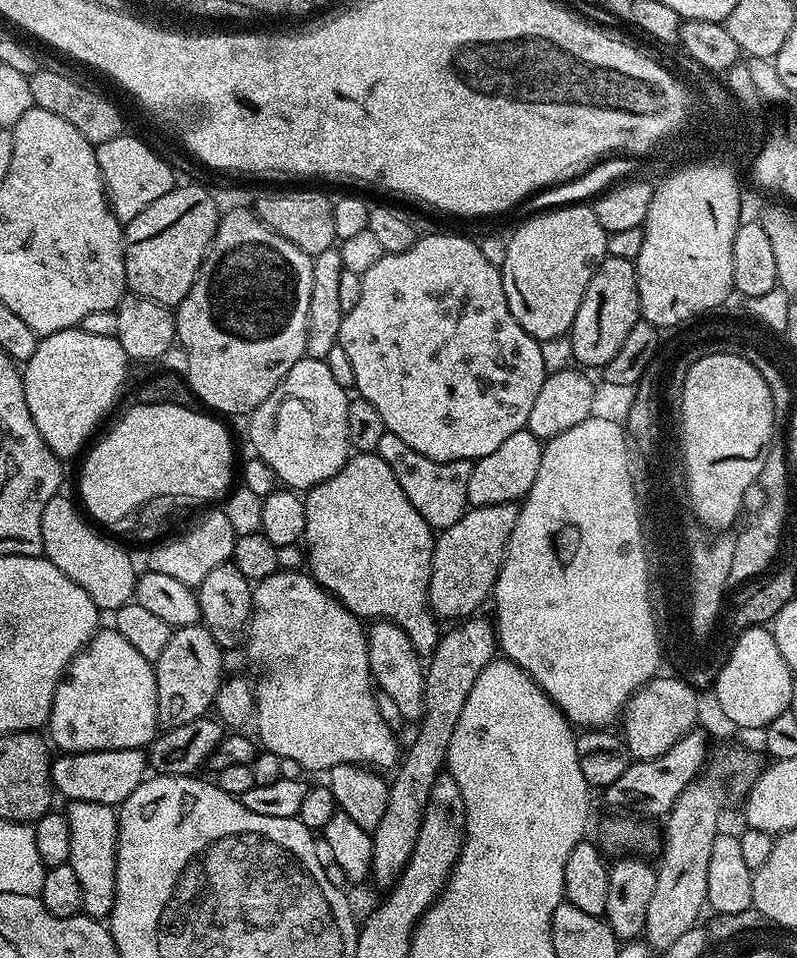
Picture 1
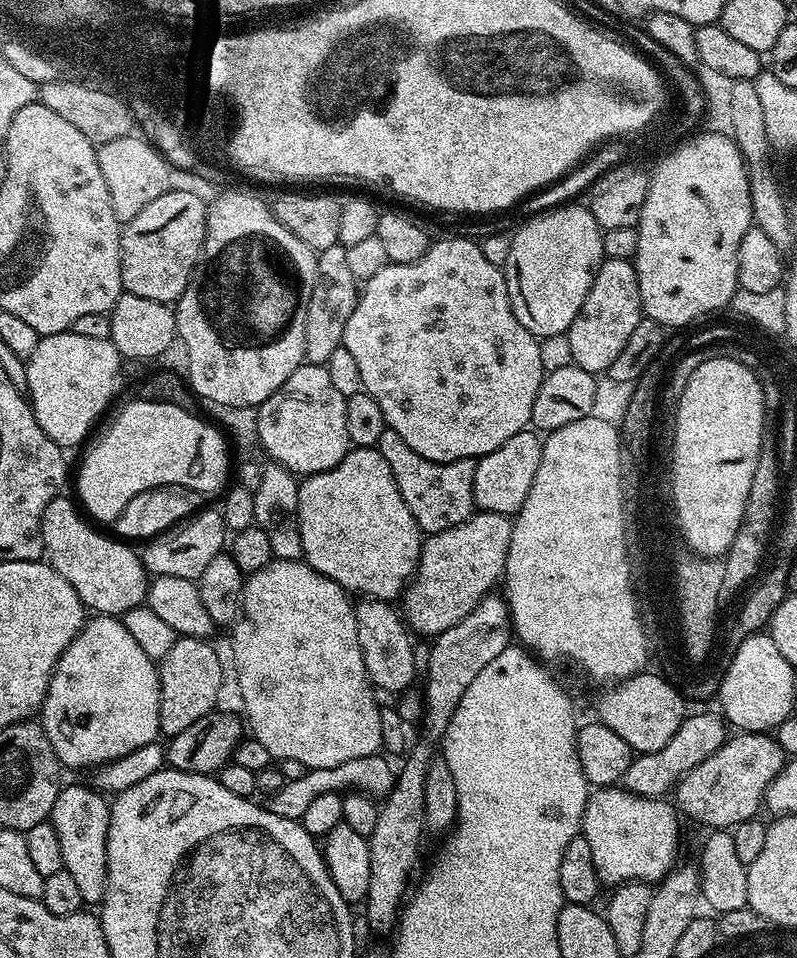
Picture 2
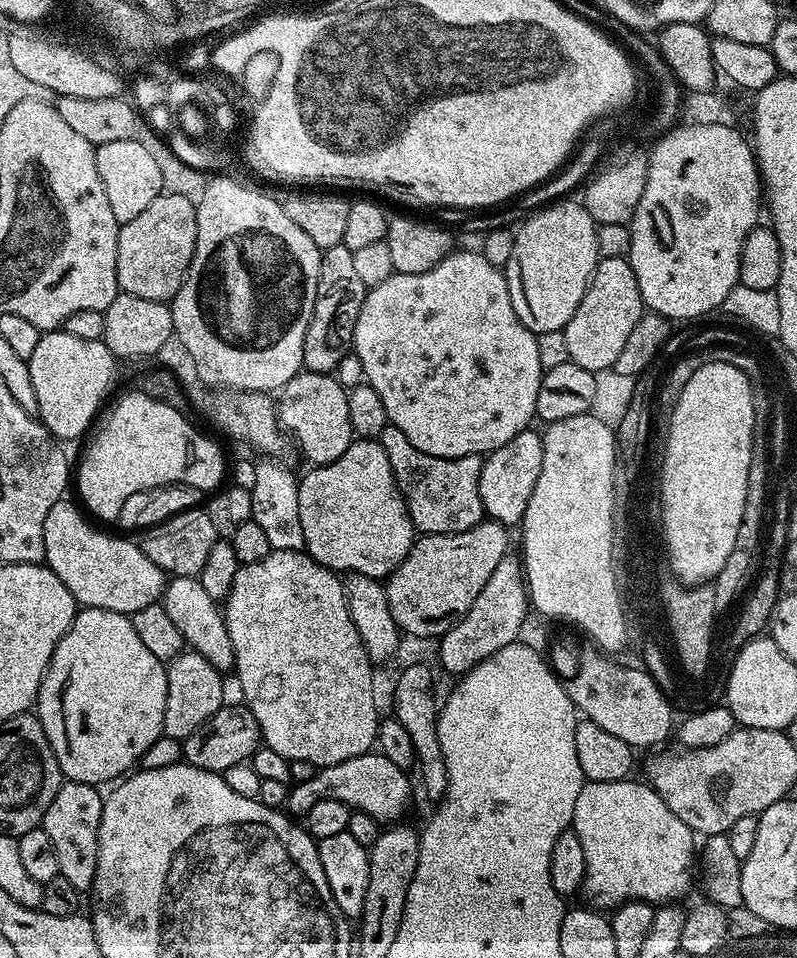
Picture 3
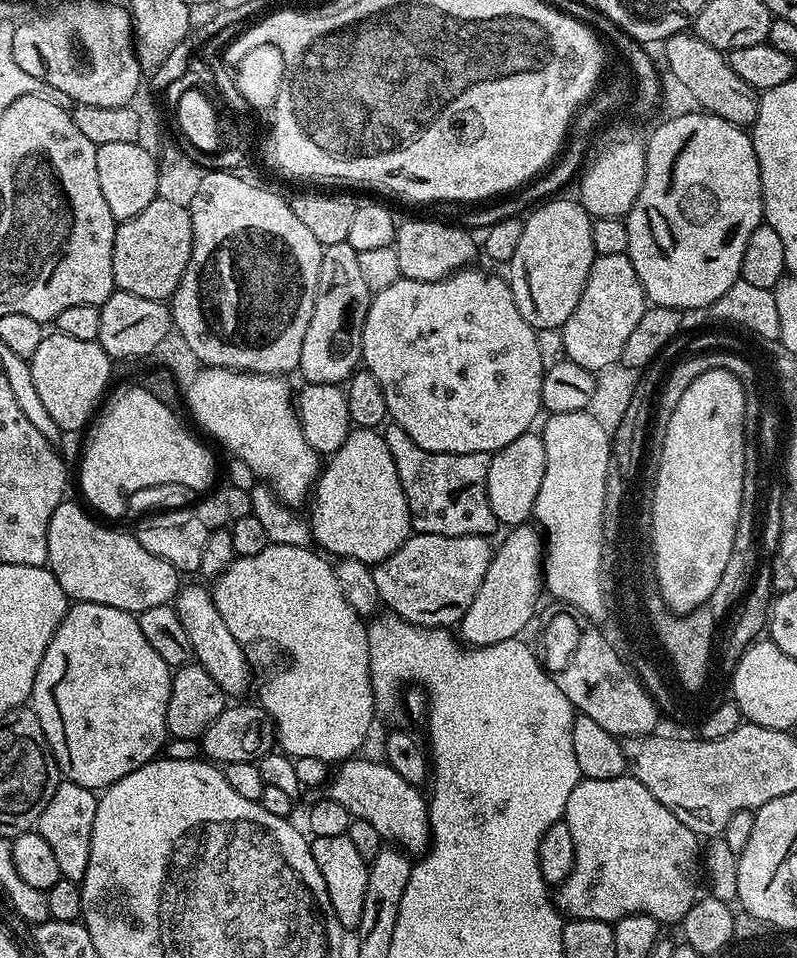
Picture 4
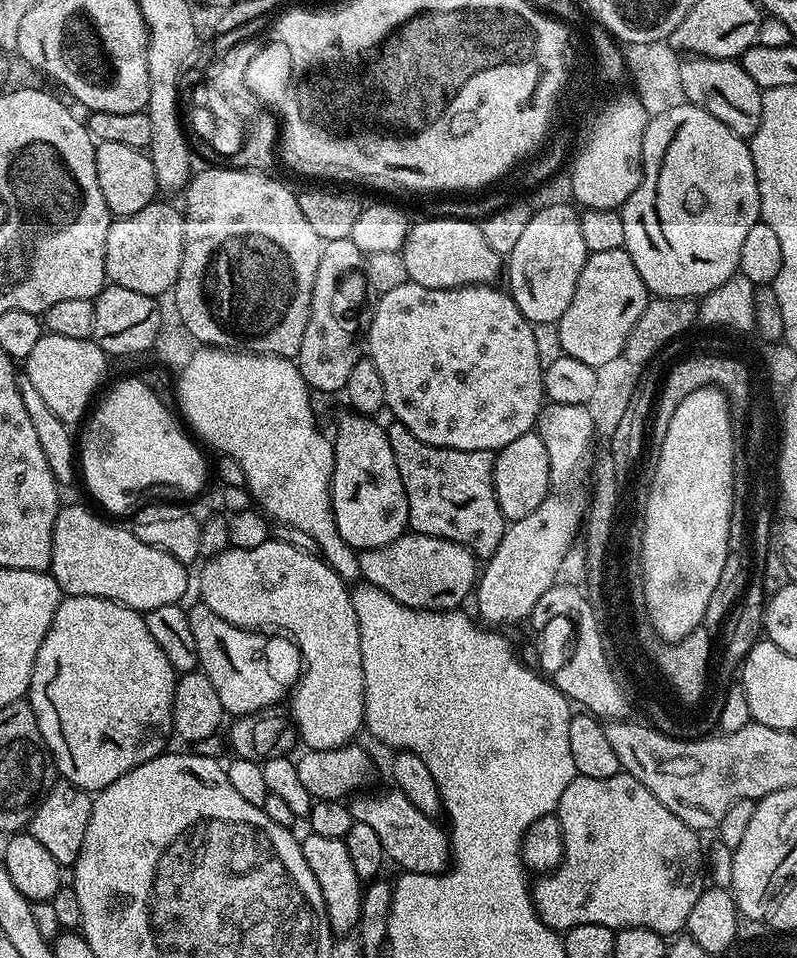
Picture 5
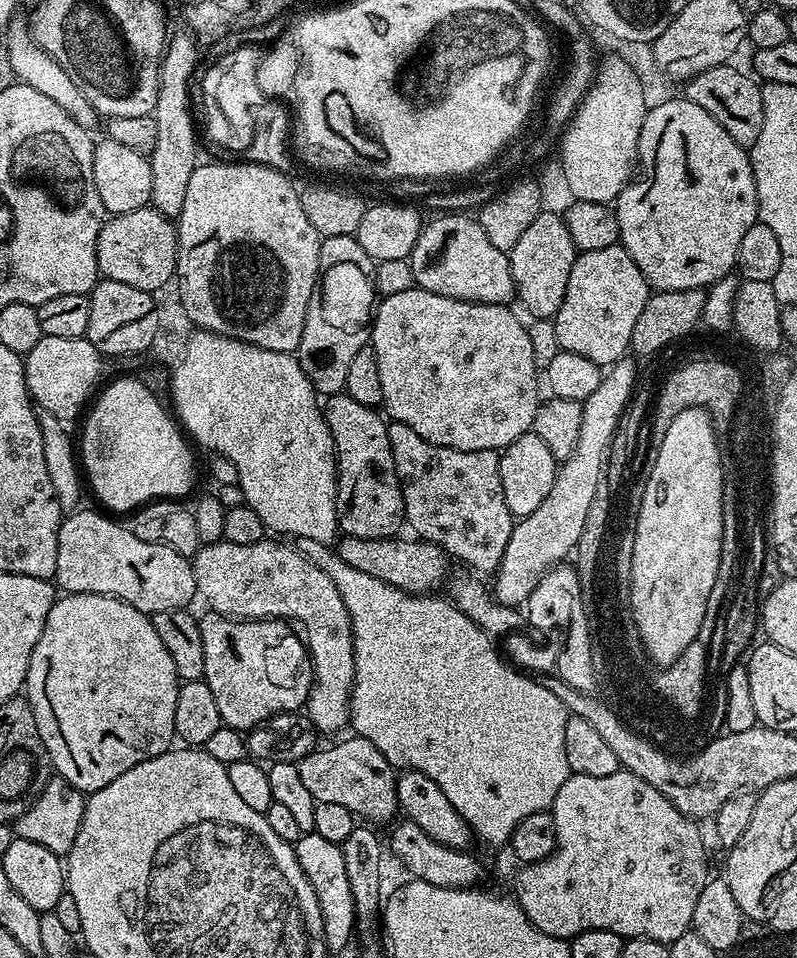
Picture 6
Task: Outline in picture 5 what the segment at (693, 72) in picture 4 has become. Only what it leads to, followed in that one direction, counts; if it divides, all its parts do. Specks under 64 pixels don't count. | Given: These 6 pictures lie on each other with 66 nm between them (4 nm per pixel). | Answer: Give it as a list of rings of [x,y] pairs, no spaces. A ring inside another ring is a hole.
[[[689,55],[681,59],[680,70],[687,103],[697,104],[699,108],[706,110],[706,114],[714,114],[714,118],[718,118],[722,126],[734,130],[734,134],[745,138],[751,138],[755,134],[762,122],[764,93],[740,63],[736,60]]]

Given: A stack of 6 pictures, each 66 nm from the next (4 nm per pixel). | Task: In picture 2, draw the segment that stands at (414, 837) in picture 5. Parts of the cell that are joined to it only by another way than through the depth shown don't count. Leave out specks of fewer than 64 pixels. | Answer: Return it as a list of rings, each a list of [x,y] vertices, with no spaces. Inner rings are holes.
[[[384,754],[367,756],[366,758],[353,758],[351,762],[342,762],[342,766],[330,766],[329,768],[310,768],[305,770],[302,778],[285,780],[284,785],[274,794],[266,798],[266,807],[270,814],[278,814],[278,818],[290,818],[299,822],[302,814],[318,798],[318,794],[327,792],[347,793],[349,790],[363,792],[366,796],[383,798],[396,784],[397,773],[388,765],[389,757]]]

